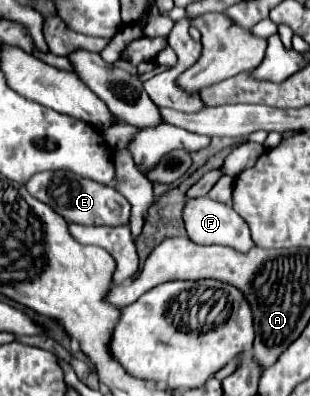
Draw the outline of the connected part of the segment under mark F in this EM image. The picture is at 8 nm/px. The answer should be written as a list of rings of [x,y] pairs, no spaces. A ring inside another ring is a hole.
[[[208,197],[188,199],[182,211],[182,219],[184,219],[188,237],[198,245],[228,245],[238,251],[248,251],[254,245],[246,221],[226,203],[218,203]]]

